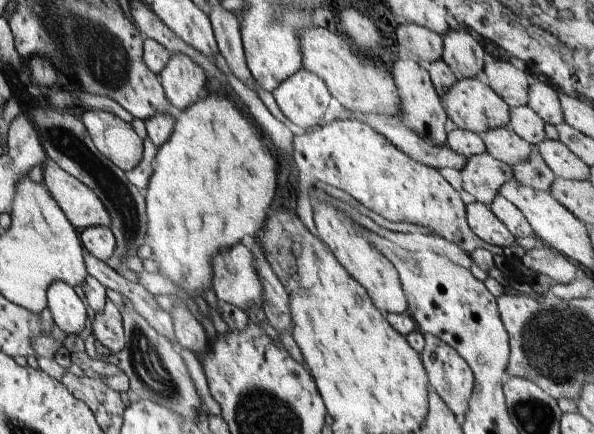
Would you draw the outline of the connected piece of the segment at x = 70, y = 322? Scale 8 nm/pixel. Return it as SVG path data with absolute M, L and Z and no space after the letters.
M53 280L46 289L47 303L57 324L67 335L77 335L83 329L89 329L87 309L77 296L72 285L61 280Z

